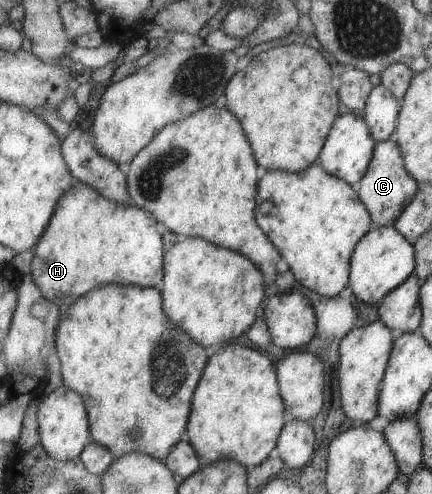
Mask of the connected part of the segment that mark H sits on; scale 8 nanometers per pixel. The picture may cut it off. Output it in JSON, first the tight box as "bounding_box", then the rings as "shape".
{"bounding_box":[30,181,163,310],"shape":[[[78,181],[71,185],[55,203],[54,211],[43,234],[34,247],[30,262],[32,282],[45,299],[56,304],[60,310],[92,288],[106,284],[139,284],[152,287],[163,278],[163,242],[157,230],[155,217],[135,205],[113,203],[104,199],[92,186]]]}

